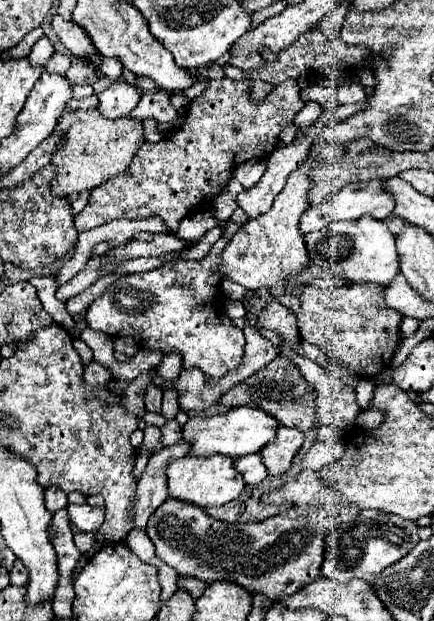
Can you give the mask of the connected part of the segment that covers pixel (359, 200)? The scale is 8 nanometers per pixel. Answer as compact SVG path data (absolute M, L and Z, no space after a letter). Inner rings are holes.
M368 180L368 182L354 182L342 188L342 192L334 194L328 202L324 202L322 206L312 206L308 208L302 216L300 216L300 232L308 234L314 230L322 230L324 226L328 226L334 220L356 220L362 214L370 214L376 220L386 220L394 210L394 198L392 194L386 190L384 180Z

